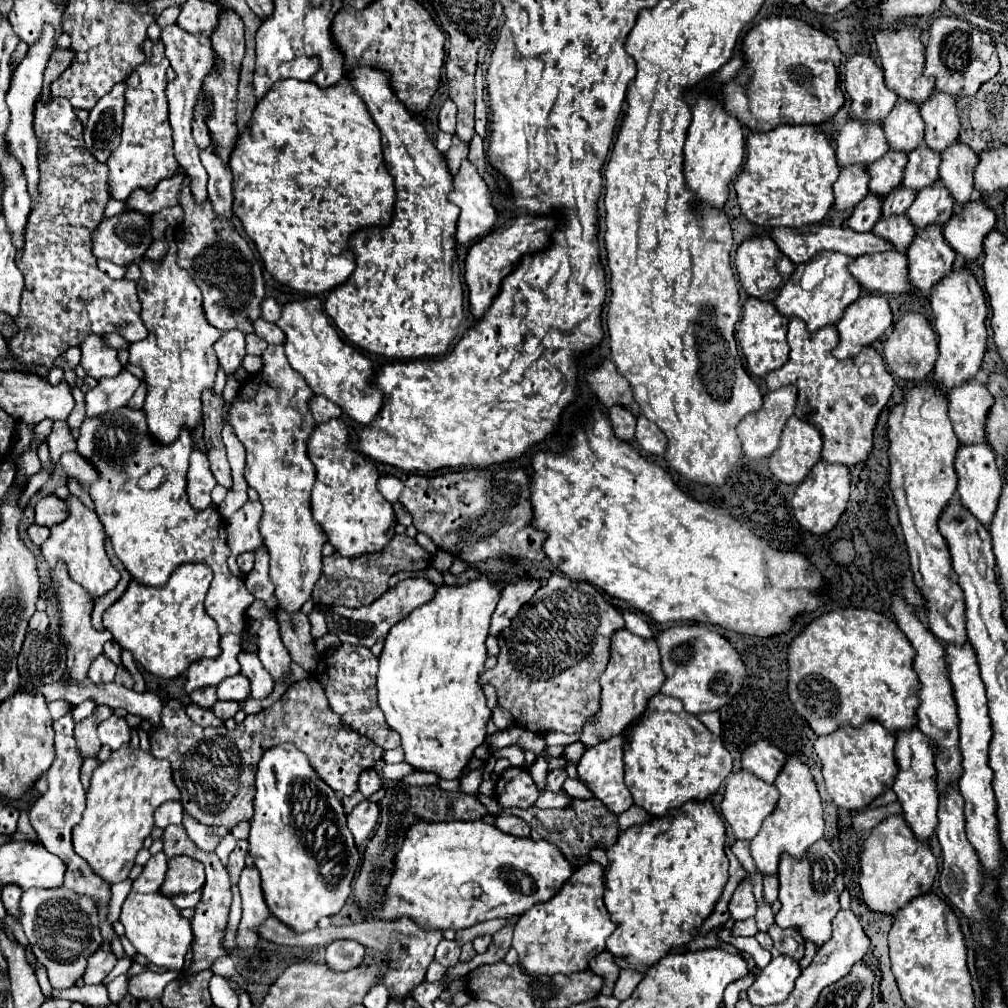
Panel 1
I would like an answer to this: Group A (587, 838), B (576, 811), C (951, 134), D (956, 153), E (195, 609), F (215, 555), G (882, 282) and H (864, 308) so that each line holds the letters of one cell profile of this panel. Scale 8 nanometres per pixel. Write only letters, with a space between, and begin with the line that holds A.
A B
C
D
E
F
G
H

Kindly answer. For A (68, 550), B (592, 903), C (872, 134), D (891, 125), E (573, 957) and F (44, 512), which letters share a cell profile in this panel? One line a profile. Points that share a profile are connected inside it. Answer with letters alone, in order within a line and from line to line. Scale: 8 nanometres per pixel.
A
B E
C
D
F

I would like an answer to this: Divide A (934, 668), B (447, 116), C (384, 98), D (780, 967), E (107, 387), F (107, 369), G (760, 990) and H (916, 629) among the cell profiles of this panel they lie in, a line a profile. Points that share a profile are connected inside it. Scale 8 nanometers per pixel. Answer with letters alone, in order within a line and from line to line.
A H
B
C
D G
E
F

